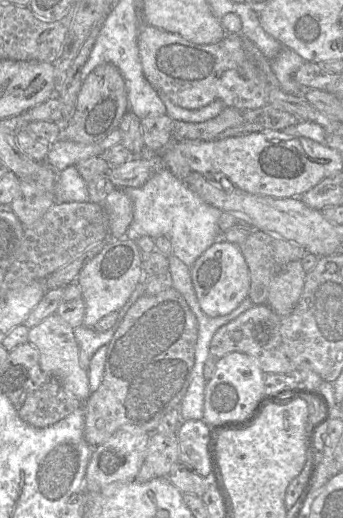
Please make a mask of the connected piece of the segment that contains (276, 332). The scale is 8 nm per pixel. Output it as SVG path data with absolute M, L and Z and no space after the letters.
M267 304L254 305L215 332L209 353L221 358L231 352L241 352L254 357L265 374L296 373L294 365L283 352L280 317Z

